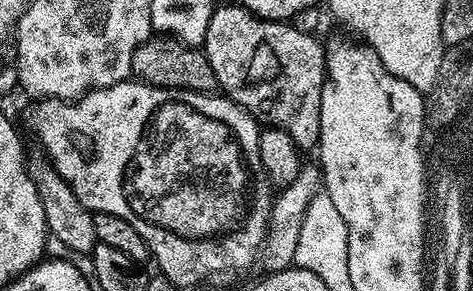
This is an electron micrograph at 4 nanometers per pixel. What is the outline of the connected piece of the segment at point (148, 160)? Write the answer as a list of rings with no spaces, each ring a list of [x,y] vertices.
[[[165,88],[167,98],[159,102],[141,124],[131,156],[123,162],[119,176],[119,192],[129,208],[129,216],[139,222],[155,226],[171,236],[179,236],[185,242],[221,242],[227,236],[243,230],[247,220],[253,216],[261,186],[271,186],[269,177],[249,162],[249,154],[239,140],[239,130],[227,122],[213,118],[185,98],[173,94],[188,94],[187,90]]]

